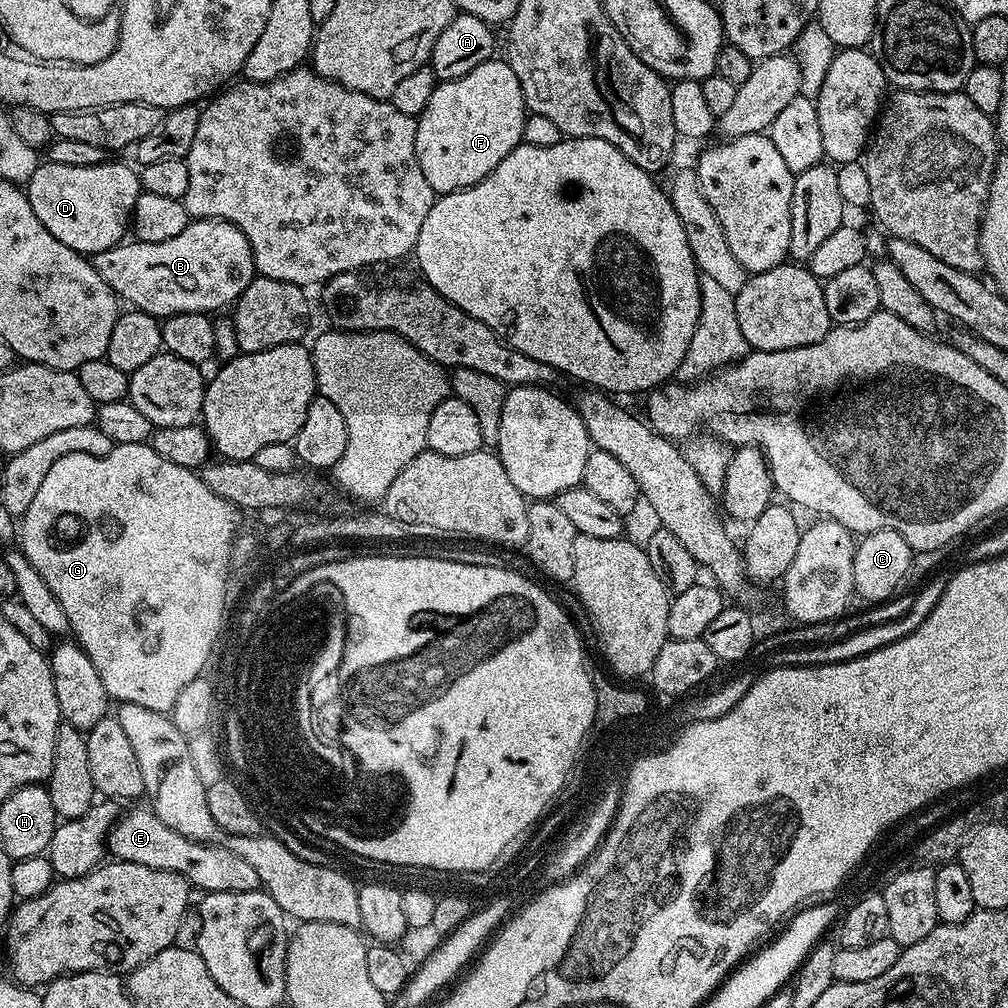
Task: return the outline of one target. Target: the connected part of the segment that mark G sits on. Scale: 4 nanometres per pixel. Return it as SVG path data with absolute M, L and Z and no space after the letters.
M148 442L117 444L105 456L66 454L66 458L58 458L58 462L50 466L46 478L42 478L42 486L38 486L38 494L34 494L34 502L30 502L30 510L26 510L19 521L18 544L34 570L42 574L42 582L54 590L54 598L62 602L62 610L66 610L66 618L70 618L75 643L83 648L90 662L94 662L102 678L102 686L106 686L113 701L171 713L178 694L182 694L191 681L191 671L200 668L200 659L206 658L208 643L215 637L226 548L235 542L235 536L242 528L240 516L241 509L226 502L226 498L218 498L218 494L214 494L214 490L210 490L210 486L206 486L206 482L202 482L193 469L166 462L166 458L159 456Z

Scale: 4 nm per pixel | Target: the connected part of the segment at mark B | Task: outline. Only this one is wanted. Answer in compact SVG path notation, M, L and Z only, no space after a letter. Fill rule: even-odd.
M192 220L175 238L165 242L142 243L130 240L116 244L112 248L95 253L92 264L101 274L102 280L127 302L133 309L148 313L157 318L167 318L174 313L215 313L224 306L235 303L246 286L256 275L256 263L253 262L253 251L246 241L246 236L238 226L225 220Z

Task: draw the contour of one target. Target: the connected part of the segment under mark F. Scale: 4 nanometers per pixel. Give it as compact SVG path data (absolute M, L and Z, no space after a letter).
M507 59L487 60L482 62L482 66L474 66L470 74L462 74L462 78L437 83L434 94L430 94L430 102L426 102L426 110L422 110L416 121L418 162L432 191L443 194L482 182L482 178L489 176L494 166L498 166L498 162L502 162L502 158L506 158L506 154L514 151L523 141L525 115L522 86Z

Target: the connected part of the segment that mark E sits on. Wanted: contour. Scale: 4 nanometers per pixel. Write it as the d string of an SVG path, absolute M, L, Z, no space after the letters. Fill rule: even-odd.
M151 807L136 808L133 812L128 812L119 817L112 826L112 831L108 833L106 848L109 853L113 852L116 860L125 860L126 862L134 862L138 866L150 866L154 870L166 870L167 872L177 872L179 876L185 876L189 885L193 889L201 888L201 893L210 892L233 892L234 894L242 894L243 892L254 892L260 888L260 879L258 873L250 866L250 862L246 862L242 858L238 858L238 854L234 854L227 846L220 844L199 844L197 840L186 838L182 834L178 834L174 830L170 830L170 826L166 826L166 822L162 822L152 813Z

